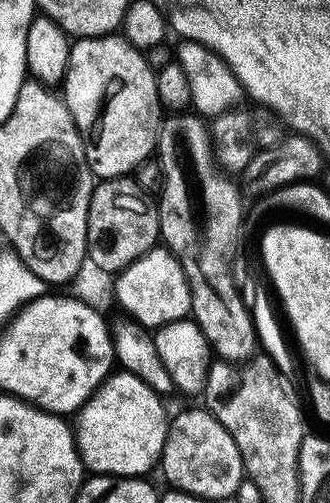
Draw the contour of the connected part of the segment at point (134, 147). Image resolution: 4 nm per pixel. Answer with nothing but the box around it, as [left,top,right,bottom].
[62,35,162,179]

